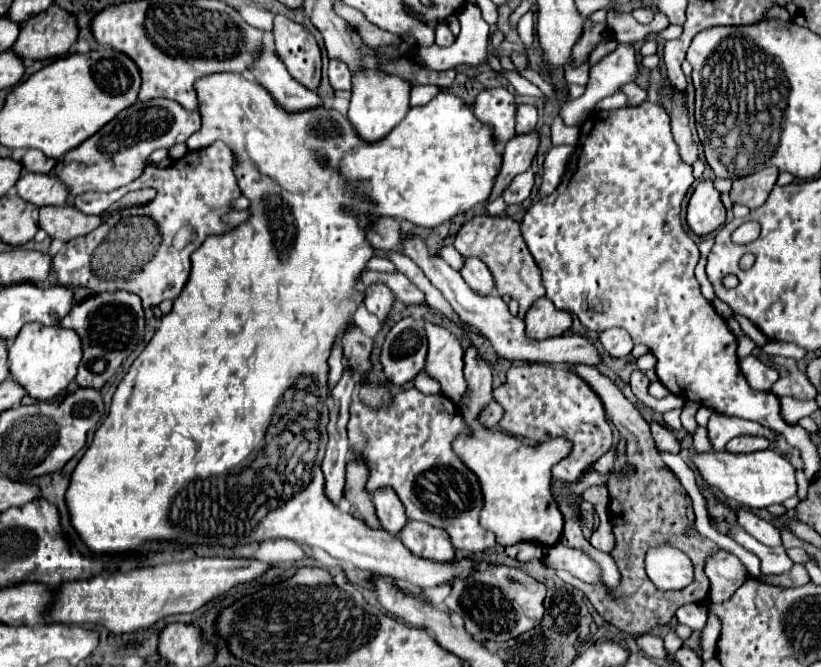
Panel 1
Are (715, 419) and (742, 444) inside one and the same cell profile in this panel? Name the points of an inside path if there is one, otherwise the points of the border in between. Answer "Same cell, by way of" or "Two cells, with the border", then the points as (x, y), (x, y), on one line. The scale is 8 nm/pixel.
Two cells, with the border (725, 449), (726, 444), (728, 444), (728, 442), (730, 442), (732, 438), (736, 438), (736, 436), (741, 435), (765, 436), (768, 437), (774, 443)

